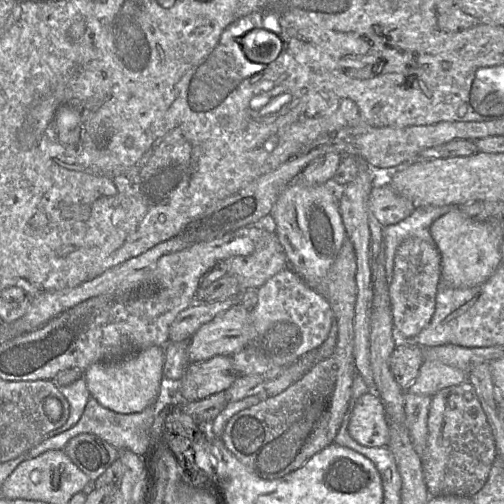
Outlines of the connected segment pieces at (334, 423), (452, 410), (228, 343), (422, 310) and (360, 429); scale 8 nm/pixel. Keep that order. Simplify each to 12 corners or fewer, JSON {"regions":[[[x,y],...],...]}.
{"regions":[[[346,238],[305,283],[333,353],[228,421],[225,447],[266,480],[333,443],[352,397],[357,259]],[[466,380],[433,395],[430,497],[475,495],[496,458]],[[237,304],[188,340],[190,362],[232,356],[251,336]],[[418,238],[397,249],[394,327],[413,339],[430,322],[441,254]],[[376,392],[357,399],[348,431],[366,447],[388,445],[386,409]]]}

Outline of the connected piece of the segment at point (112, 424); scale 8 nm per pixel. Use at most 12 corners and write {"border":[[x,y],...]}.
{"border":[[90,397],[79,421],[33,447],[28,459],[63,450],[84,433],[141,456],[158,410],[121,414]]}

